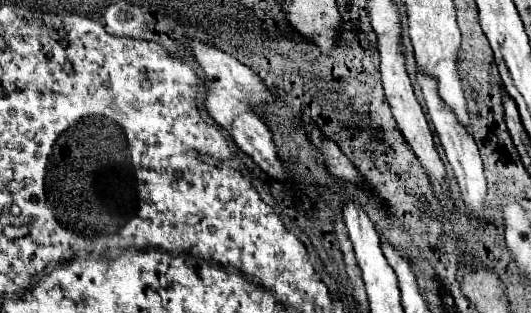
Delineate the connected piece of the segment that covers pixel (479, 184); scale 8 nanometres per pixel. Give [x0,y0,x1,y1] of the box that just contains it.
[417,72,487,218]

